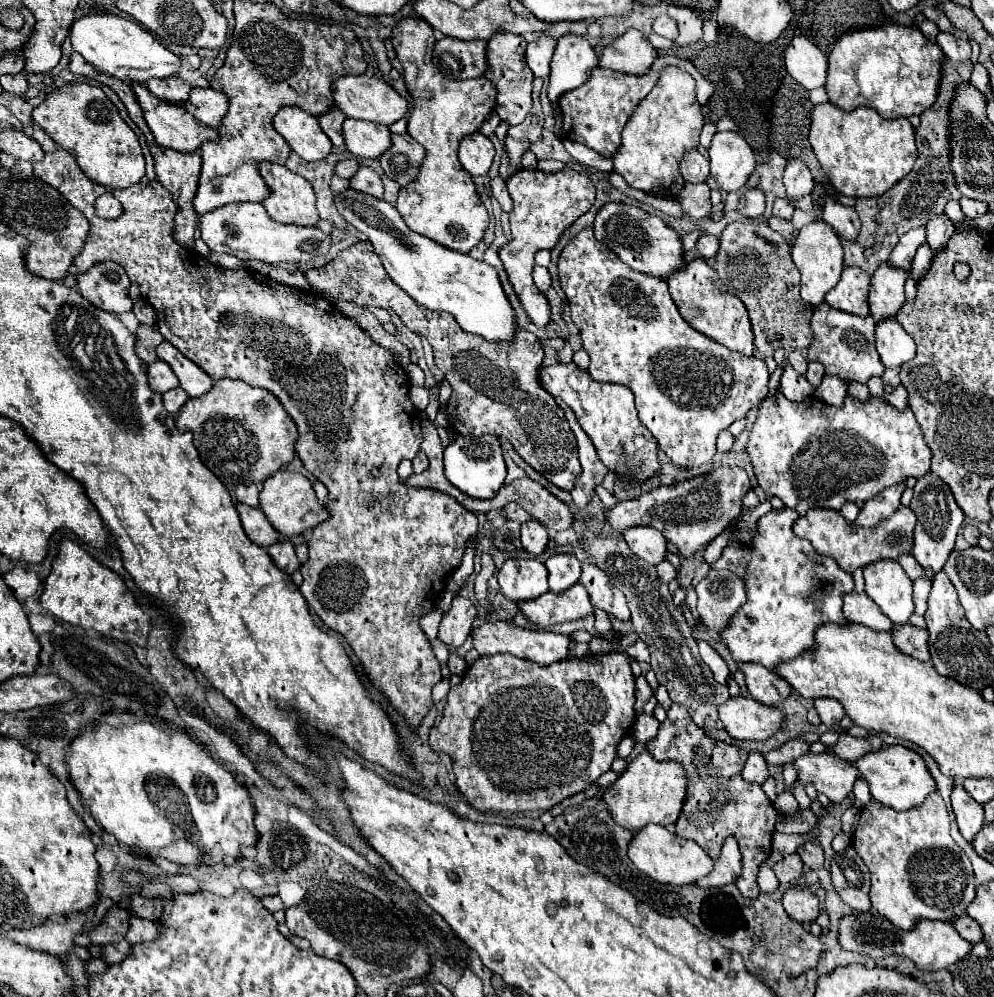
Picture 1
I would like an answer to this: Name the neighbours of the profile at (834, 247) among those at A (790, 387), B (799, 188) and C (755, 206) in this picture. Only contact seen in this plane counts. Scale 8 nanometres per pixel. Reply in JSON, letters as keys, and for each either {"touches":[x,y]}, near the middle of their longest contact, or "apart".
{"A":"apart","B":"apart","C":"apart"}

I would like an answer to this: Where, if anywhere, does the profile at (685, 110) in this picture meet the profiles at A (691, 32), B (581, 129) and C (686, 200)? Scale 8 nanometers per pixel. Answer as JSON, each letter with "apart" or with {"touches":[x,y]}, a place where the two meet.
{"A":"apart","B":{"touches":[651,90]},"C":{"touches":[681,190]}}

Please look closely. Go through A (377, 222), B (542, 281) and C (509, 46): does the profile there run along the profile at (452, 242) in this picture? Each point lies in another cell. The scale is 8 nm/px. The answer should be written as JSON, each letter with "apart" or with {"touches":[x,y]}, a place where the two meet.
{"A":{"touches":[425,235]},"B":"apart","C":{"touches":[496,90]}}

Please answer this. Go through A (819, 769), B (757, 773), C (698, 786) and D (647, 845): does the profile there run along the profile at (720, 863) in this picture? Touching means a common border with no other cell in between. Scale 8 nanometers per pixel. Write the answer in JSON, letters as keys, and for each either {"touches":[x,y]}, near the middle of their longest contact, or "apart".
{"A":"apart","B":"apart","C":{"touches":[739,851]},"D":{"touches":[705,874]}}

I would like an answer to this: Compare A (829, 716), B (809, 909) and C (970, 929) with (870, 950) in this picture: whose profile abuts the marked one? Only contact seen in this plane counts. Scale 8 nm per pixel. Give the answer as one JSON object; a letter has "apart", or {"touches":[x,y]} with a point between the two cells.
{"A":"apart","B":"apart","C":{"touches":[959,934]}}

